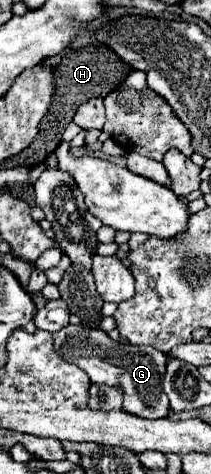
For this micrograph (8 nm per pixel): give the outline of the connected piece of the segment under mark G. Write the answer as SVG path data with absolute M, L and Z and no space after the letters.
M68 325L54 333L54 351L62 355L68 363L78 365L88 373L92 383L120 385L124 389L124 411L146 417L160 419L168 413L168 397L164 393L162 381L166 373L168 357L154 347L136 347L130 343L112 341L104 331L88 329L82 325Z

